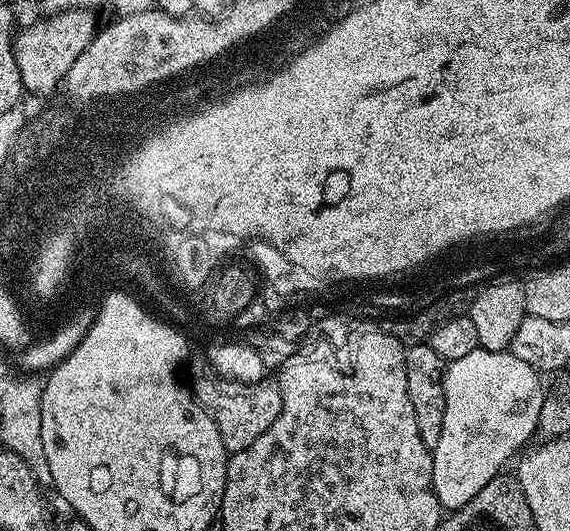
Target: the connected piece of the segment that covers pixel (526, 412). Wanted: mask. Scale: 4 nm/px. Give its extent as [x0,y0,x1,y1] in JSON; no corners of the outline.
[431,349,547,513]

